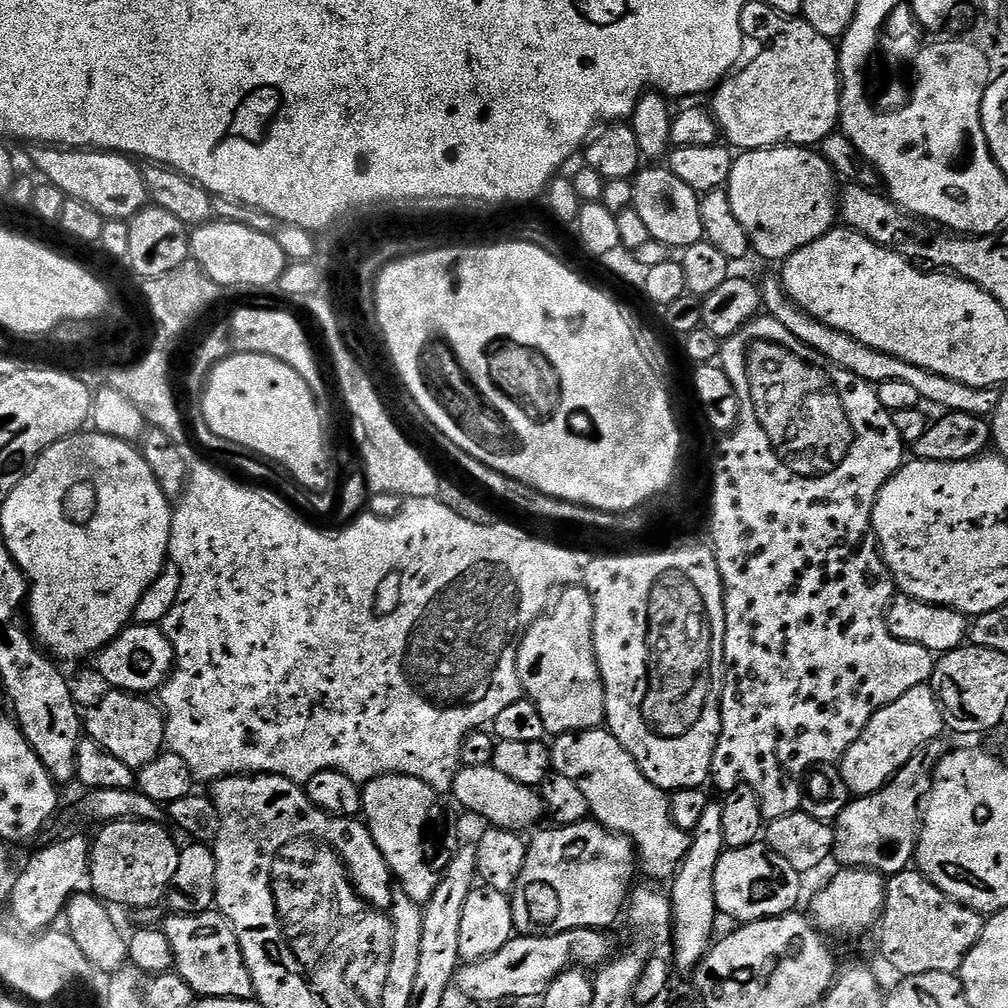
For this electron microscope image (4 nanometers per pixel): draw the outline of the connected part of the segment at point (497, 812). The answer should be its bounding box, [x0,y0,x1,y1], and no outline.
[451,764,546,832]

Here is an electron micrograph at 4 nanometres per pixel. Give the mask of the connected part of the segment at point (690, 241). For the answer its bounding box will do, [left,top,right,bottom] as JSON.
[632,167,704,250]

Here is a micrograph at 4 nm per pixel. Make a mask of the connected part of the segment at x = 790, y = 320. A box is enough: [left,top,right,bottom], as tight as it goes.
[760,279,993,417]

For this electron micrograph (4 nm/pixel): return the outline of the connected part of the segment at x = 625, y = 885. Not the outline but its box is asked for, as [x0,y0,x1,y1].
[510,818,638,936]

